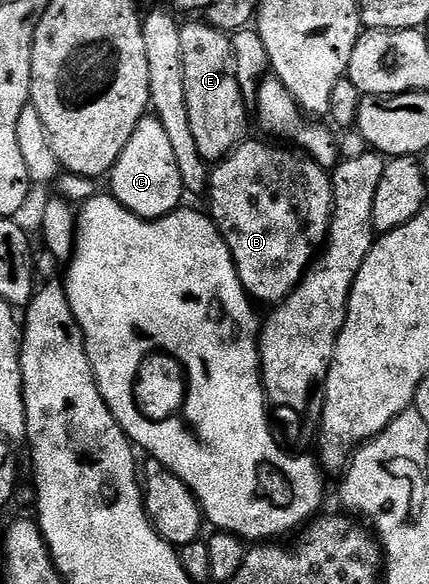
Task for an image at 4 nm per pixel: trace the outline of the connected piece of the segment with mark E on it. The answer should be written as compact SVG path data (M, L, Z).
M206 22L200 24L181 23L180 33L182 34L182 82L186 82L186 110L190 110L190 130L194 134L194 142L198 145L198 154L202 154L202 158L209 162L219 162L224 157L236 149L236 145L245 139L244 131L248 128L248 110L250 114L249 105L246 103L243 92L239 88L238 78L236 77L235 56L232 49L232 37L227 32L219 32L214 30Z

